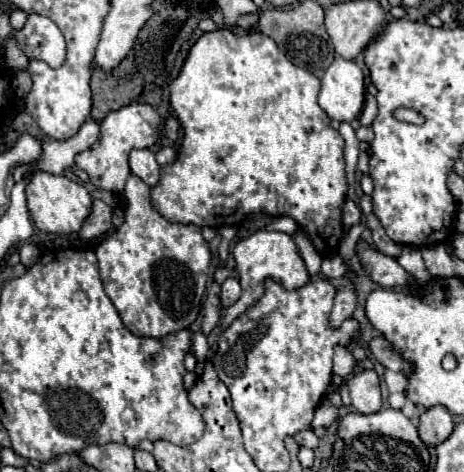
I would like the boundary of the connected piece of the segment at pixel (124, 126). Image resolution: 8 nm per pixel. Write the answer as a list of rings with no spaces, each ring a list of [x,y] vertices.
[[[131,102],[129,106],[123,106],[115,112],[109,112],[101,122],[101,134],[99,140],[85,152],[79,152],[75,158],[75,164],[89,174],[91,184],[95,184],[101,190],[107,192],[121,192],[125,186],[127,176],[131,174],[127,156],[133,148],[149,148],[159,140],[161,130],[161,118],[149,104]]]

